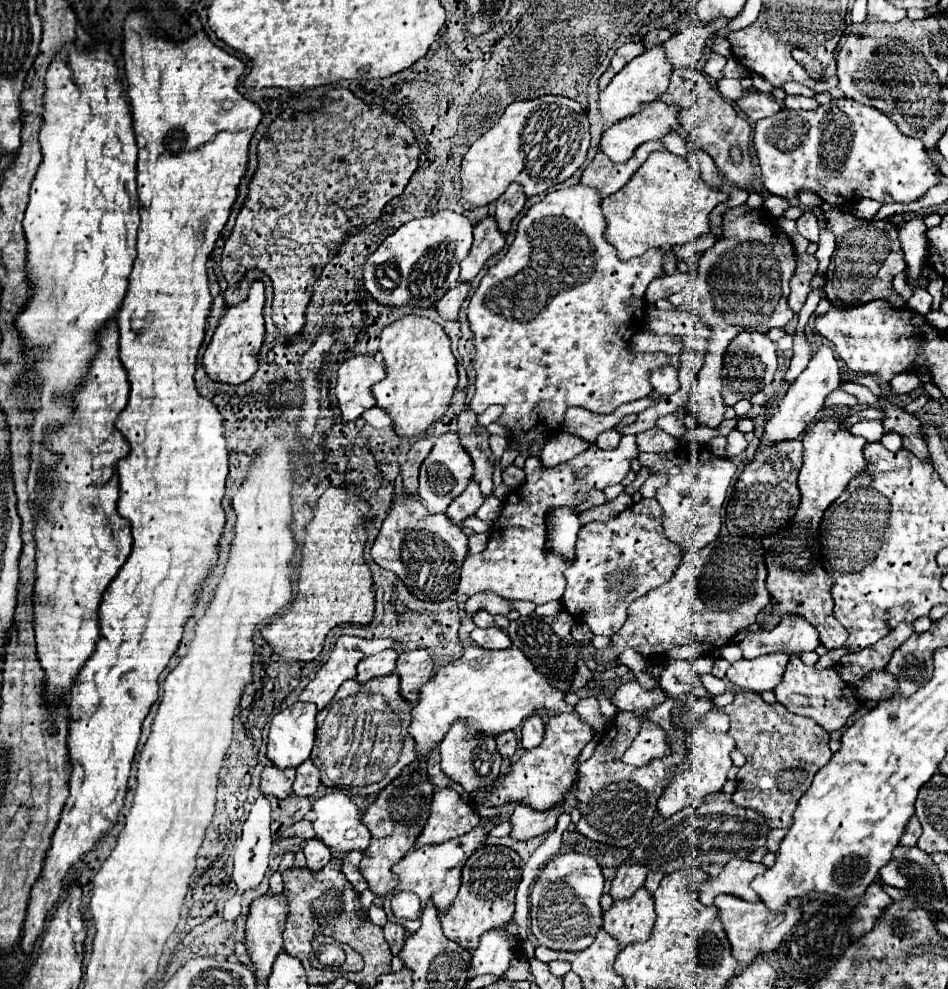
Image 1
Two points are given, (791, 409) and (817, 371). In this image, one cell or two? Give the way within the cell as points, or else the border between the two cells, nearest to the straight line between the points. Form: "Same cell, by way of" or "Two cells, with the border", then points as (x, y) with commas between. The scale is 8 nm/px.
Same cell, by way of (800, 389)

